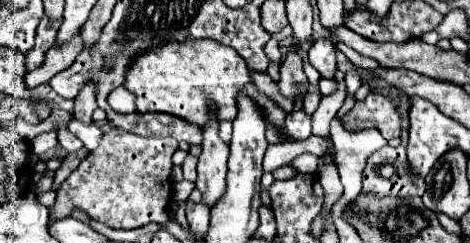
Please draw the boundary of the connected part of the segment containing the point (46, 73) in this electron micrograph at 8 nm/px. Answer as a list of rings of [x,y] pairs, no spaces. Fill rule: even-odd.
[[[78,35],[72,41],[60,45],[58,49],[48,49],[44,65],[40,65],[38,69],[34,69],[26,75],[26,85],[32,89],[40,83],[50,81],[50,77],[54,77],[58,71],[66,69],[78,57],[80,51],[82,51],[82,41],[78,41]]]

